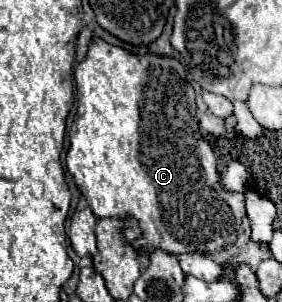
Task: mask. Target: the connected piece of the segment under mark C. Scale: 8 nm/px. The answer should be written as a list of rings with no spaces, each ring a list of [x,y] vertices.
[[[93,37],[85,59],[75,67],[75,85],[79,105],[69,131],[71,147],[65,163],[95,217],[133,215],[143,229],[143,235],[137,239],[143,253],[157,247],[171,255],[193,251],[217,253],[237,239],[241,219],[245,217],[245,197],[243,193],[225,191],[219,181],[215,153],[199,133],[199,121],[195,119],[195,91],[179,59],[155,53],[135,55]]]

